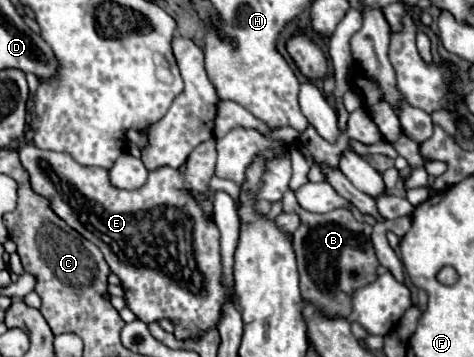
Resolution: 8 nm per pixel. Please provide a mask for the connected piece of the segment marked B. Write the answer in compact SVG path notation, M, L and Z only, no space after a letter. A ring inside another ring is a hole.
M297 206L295 214L301 218L301 226L293 234L293 250L297 256L299 276L301 276L301 296L309 302L315 302L323 308L327 316L347 316L351 312L351 294L353 290L373 282L375 270L379 266L375 258L375 250L371 244L371 226L365 222L355 220L355 216L349 210L333 210L327 214L313 214ZM351 272L357 272L359 278L351 278Z

